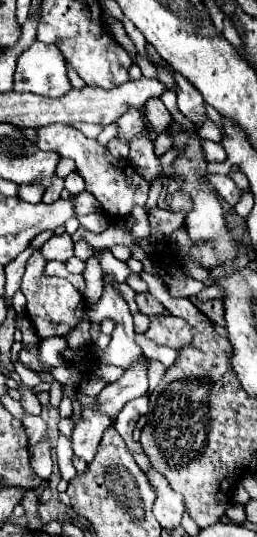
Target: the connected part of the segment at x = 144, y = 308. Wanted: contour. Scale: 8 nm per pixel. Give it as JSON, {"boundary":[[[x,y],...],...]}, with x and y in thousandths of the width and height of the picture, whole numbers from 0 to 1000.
{"boundary":[[[549,546],[549,549],[533,549],[533,557],[541,557],[541,579],[572,590],[611,590],[642,579],[642,572],[611,557],[595,557],[580,546]]]}

